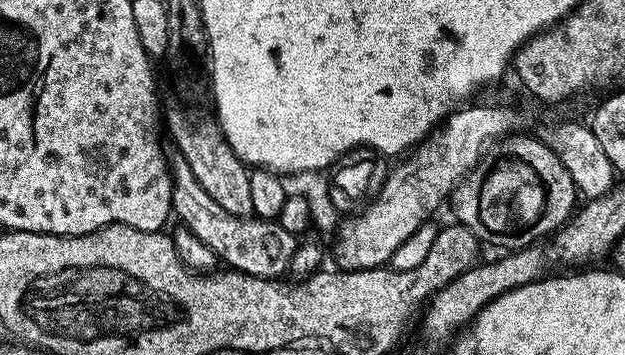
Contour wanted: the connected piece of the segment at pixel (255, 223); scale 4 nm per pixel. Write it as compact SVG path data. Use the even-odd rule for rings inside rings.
M175 152L170 155L169 165L173 175L171 179L171 209L178 225L183 226L205 248L209 248L219 257L224 267L238 270L241 274L258 278L278 279L286 275L291 268L293 252L297 245L296 235L285 232L277 220L270 218L242 218L233 216L233 212L225 212L201 184L197 184L197 176L189 168L185 156Z

